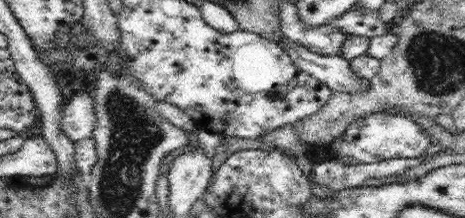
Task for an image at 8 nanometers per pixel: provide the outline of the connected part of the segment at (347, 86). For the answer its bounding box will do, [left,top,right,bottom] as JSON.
[280,37,369,94]

